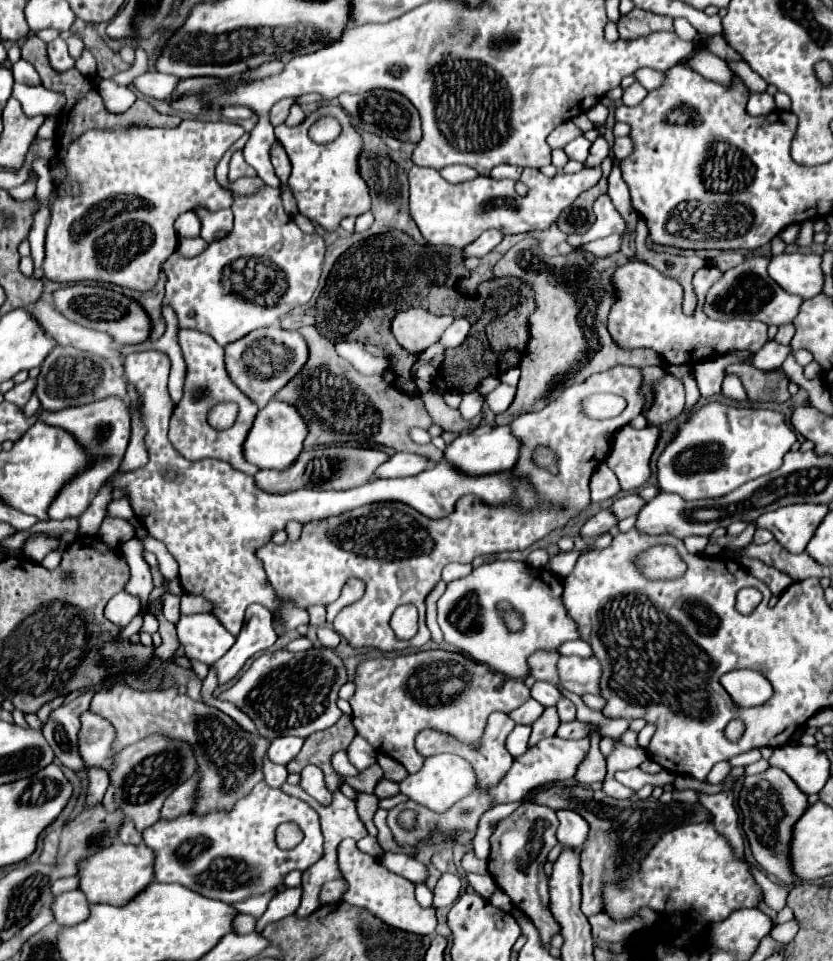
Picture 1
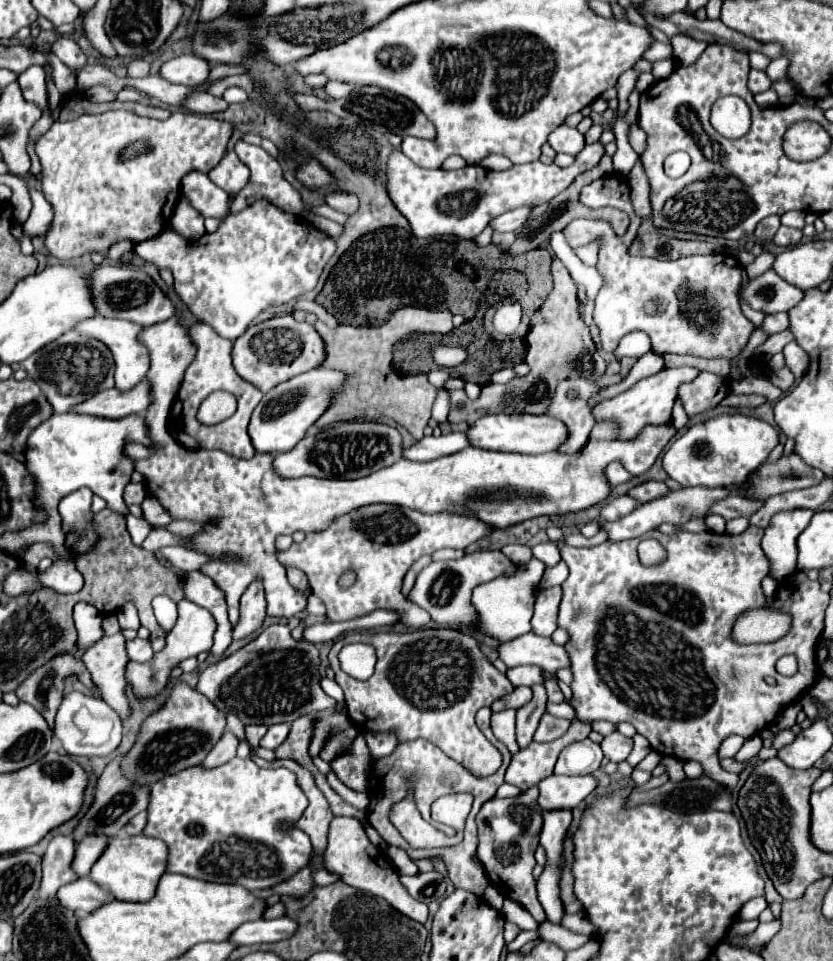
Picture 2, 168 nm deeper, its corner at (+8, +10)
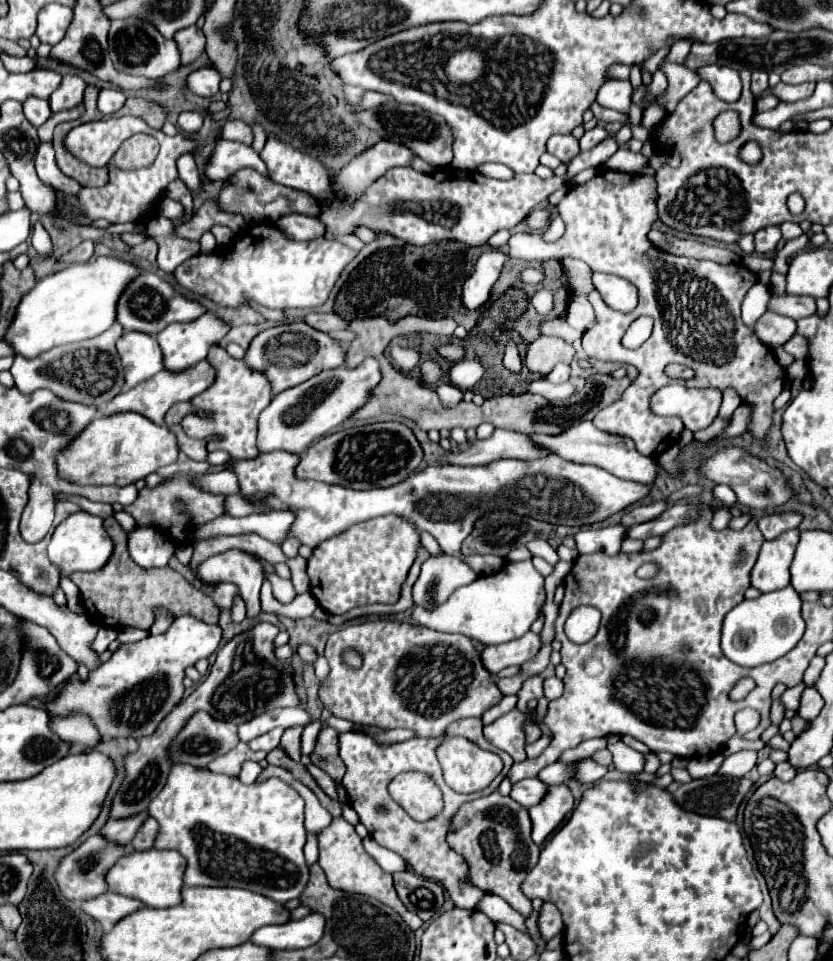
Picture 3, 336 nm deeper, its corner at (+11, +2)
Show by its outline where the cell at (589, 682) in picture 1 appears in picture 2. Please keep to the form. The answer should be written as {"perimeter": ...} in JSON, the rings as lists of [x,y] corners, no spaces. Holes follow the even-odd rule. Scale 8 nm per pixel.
{"perimeter":[[[532,632],[514,638],[500,646],[500,660],[508,666],[540,666],[544,672],[558,672],[562,668],[570,668],[570,656],[564,646],[552,642],[552,638],[536,636]]]}

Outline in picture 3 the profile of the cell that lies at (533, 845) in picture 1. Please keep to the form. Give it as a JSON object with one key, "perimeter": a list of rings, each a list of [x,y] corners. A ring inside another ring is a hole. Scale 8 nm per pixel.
{"perimeter":[[[493,792],[485,798],[471,800],[463,804],[455,816],[451,818],[447,844],[465,858],[469,872],[469,882],[485,882],[473,884],[485,894],[497,894],[507,900],[523,918],[531,914],[531,900],[523,896],[519,884],[529,874],[539,858],[539,846],[531,840],[531,818],[527,808],[519,806],[509,796],[501,796]]]}

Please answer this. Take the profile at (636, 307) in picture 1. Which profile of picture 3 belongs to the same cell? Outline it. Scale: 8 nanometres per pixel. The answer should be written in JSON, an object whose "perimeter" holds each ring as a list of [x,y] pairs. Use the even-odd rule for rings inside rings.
{"perimeter":[[[605,170],[593,180],[573,186],[561,200],[559,214],[567,226],[565,236],[561,236],[557,242],[543,242],[541,234],[515,232],[509,238],[511,258],[549,260],[571,256],[587,262],[593,272],[607,272],[627,278],[639,290],[639,306],[629,314],[611,310],[596,290],[588,296],[591,306],[595,308],[597,326],[583,334],[583,350],[587,352],[587,356],[597,360],[629,362],[639,370],[635,384],[623,392],[619,402],[603,408],[593,418],[593,424],[601,430],[623,434],[635,440],[637,450],[643,456],[659,456],[661,452],[665,452],[671,444],[679,440],[683,422],[675,416],[655,416],[649,410],[649,396],[665,384],[677,382],[667,378],[663,368],[669,362],[681,362],[695,370],[695,378],[683,382],[687,388],[717,388],[721,392],[733,388],[739,398],[747,406],[751,406],[751,420],[747,432],[763,442],[773,424],[773,400],[785,388],[787,376],[785,370],[781,370],[781,366],[777,364],[773,350],[765,346],[741,320],[741,302],[747,290],[757,282],[757,276],[749,268],[743,268],[743,264],[723,266],[711,260],[673,256],[655,248],[647,238],[651,224],[657,220],[655,174],[643,176]],[[639,316],[653,318],[653,334],[635,350],[623,348],[621,338],[625,334],[625,328],[629,328],[631,322]],[[707,324],[721,324],[721,334],[709,332]],[[683,344],[699,344],[699,358],[695,360],[687,358],[687,354],[679,354],[679,346]]]}

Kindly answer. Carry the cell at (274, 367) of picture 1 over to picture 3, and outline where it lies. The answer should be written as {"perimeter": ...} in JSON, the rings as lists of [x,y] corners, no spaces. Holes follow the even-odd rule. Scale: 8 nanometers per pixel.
{"perimeter":[[[305,322],[281,324],[257,334],[247,350],[245,364],[253,370],[267,374],[269,382],[273,384],[273,394],[279,394],[287,388],[293,388],[323,370],[331,370],[345,364],[345,348],[341,342],[333,340],[329,334],[319,332]]]}

